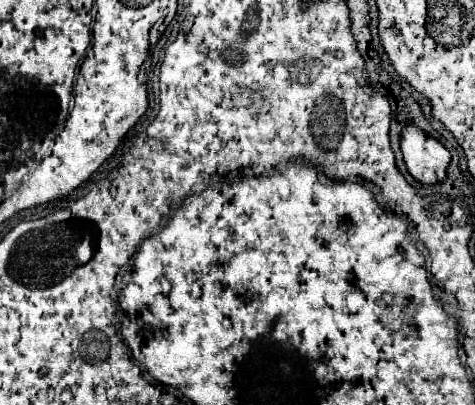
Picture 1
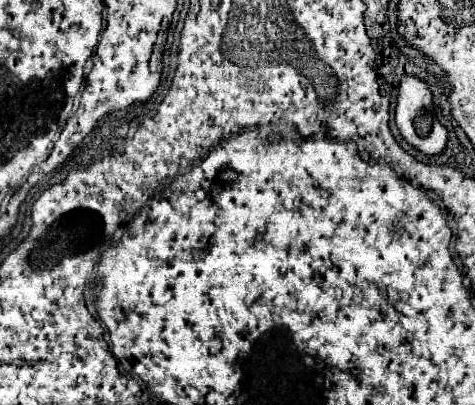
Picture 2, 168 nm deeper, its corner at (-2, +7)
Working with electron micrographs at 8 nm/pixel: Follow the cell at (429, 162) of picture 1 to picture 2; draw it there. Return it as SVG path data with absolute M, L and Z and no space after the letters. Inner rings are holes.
M402 77L398 85L398 105L396 105L396 127L400 129L402 137L406 139L408 145L418 149L420 153L434 157L444 151L446 145L446 129L440 125L440 121L432 113L432 93L426 89L426 85L418 77ZM422 115L428 115L422 119Z

